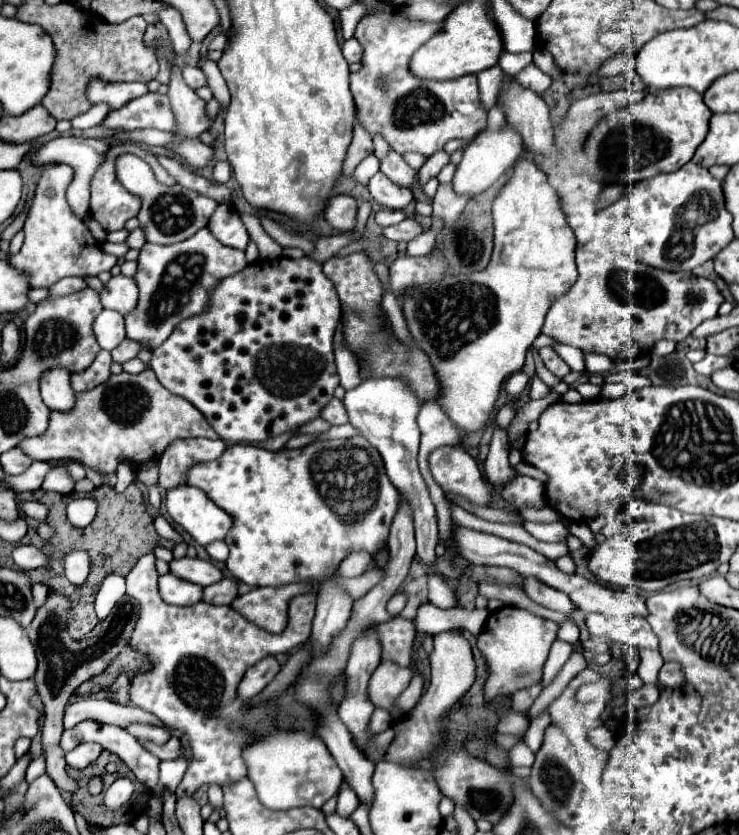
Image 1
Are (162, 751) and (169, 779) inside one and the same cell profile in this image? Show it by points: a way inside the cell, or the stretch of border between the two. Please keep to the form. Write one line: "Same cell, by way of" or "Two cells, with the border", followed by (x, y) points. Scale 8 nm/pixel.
Two cells, with the border (161, 761), (173, 760), (179, 757), (179, 755), (181, 754), (181, 743), (183, 741)

